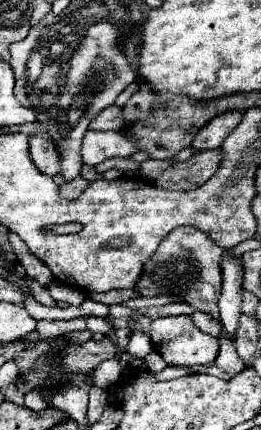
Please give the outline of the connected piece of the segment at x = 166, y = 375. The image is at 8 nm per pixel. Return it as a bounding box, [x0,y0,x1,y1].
[152,367,190,381]

